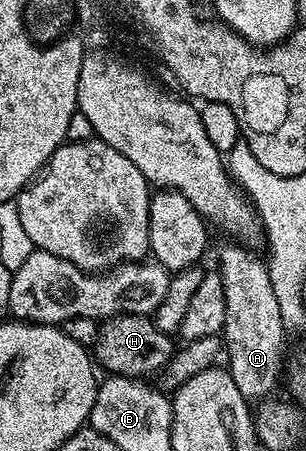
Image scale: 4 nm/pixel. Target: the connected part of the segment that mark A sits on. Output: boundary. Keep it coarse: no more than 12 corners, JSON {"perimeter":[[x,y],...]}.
{"perimeter":[[219,252],[225,367],[248,402],[283,372],[283,323],[267,265]]}

